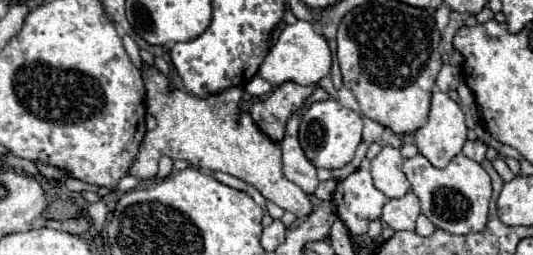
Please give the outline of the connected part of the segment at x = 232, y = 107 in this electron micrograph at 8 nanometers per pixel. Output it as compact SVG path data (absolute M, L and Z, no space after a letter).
M144 67L142 79L146 87L146 111L158 121L158 127L144 135L128 175L152 179L156 177L160 155L168 155L170 159L190 161L190 165L198 169L230 173L254 185L268 201L294 213L298 219L312 211L310 197L282 173L280 145L256 127L248 111L240 109L242 87L232 87L208 99L200 99L192 93L172 89L170 79L158 67Z

